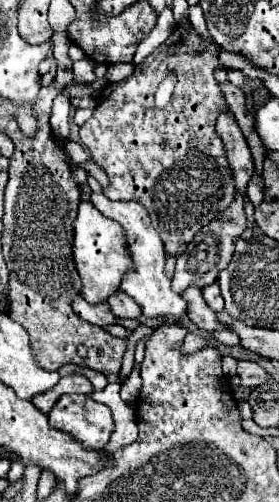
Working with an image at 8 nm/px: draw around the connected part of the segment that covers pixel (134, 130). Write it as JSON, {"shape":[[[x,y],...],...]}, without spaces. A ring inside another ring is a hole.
{"shape":[[[181,19],[169,39],[157,49],[161,49],[161,53],[149,55],[141,69],[139,65],[135,67],[131,77],[119,83],[107,83],[99,95],[93,117],[81,127],[81,141],[89,147],[93,161],[109,175],[111,185],[103,193],[113,201],[139,201],[143,207],[147,207],[151,221],[165,243],[167,255],[177,257],[185,251],[187,243],[191,243],[193,235],[201,227],[215,221],[219,213],[225,213],[235,201],[233,171],[227,163],[223,141],[215,133],[217,117],[219,113],[227,111],[227,101],[213,73],[217,67],[223,69],[225,65],[219,61],[221,47],[211,37],[201,37],[189,19]],[[167,71],[175,71],[179,83],[171,103],[163,111],[155,111],[153,95]]]}

